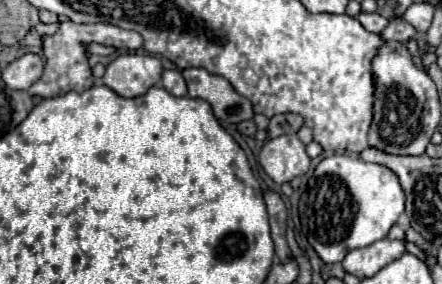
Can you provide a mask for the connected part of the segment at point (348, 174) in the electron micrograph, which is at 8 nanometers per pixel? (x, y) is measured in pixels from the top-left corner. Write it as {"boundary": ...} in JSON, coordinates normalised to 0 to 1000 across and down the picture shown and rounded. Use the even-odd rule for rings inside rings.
{"boundary":[[[787,542],[733,556],[697,634],[692,711],[679,718],[683,817],[738,930],[774,923],[792,880],[873,838],[914,746],[914,676],[887,599]]]}

